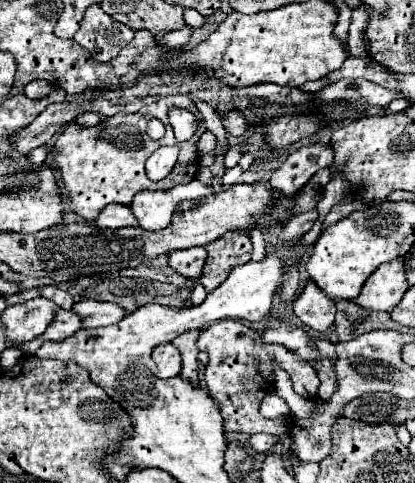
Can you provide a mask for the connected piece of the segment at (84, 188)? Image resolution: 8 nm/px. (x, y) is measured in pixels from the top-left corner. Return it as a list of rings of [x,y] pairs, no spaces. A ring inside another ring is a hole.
[[[184,94],[164,96],[152,104],[142,106],[134,114],[116,114],[90,128],[70,122],[62,132],[58,132],[56,144],[50,150],[52,166],[62,176],[62,192],[68,198],[72,212],[76,212],[78,216],[86,220],[94,220],[98,216],[98,210],[102,210],[102,206],[106,204],[112,204],[112,202],[130,204],[132,196],[140,190],[168,190],[178,184],[186,184],[196,176],[196,170],[198,170],[196,142],[204,134],[206,128],[204,128],[202,118],[198,118],[198,134],[194,134],[188,142],[176,142],[172,126],[168,122],[168,110],[174,106],[196,110],[194,102]],[[150,118],[162,118],[162,122],[166,124],[166,134],[162,140],[150,140],[146,136],[146,122]],[[168,144],[176,144],[180,148],[178,162],[164,180],[154,182],[146,176],[144,162],[150,158],[154,150]]]

